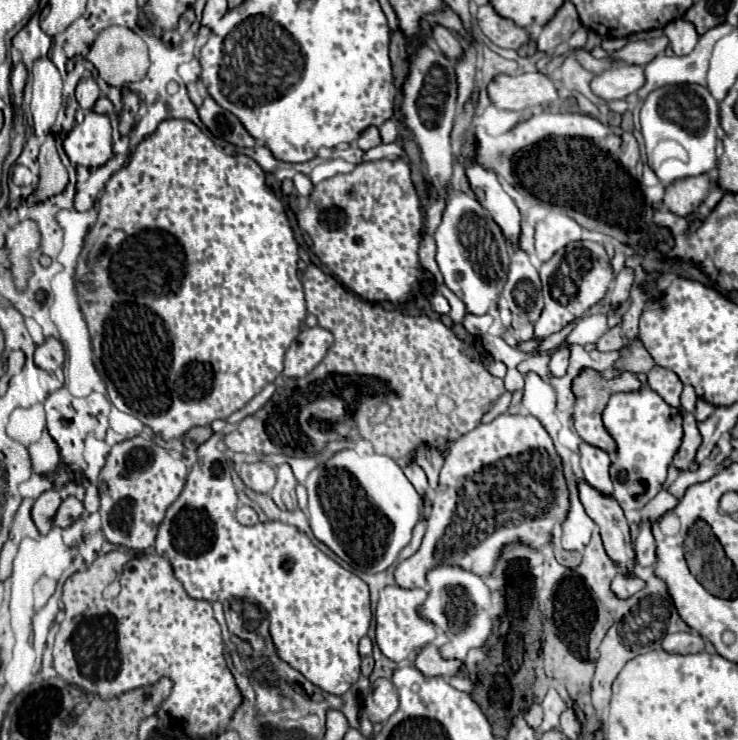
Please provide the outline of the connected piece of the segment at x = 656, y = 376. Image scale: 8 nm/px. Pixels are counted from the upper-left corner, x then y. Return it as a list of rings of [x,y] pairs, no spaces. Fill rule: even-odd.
[[[654,366],[648,372],[648,386],[652,386],[670,406],[678,408],[682,382],[680,382],[680,378],[672,370],[662,368],[662,366]]]

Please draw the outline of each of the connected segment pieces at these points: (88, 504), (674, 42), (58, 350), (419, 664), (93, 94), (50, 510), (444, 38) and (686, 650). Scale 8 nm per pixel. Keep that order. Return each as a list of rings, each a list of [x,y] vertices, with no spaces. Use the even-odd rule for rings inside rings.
[[[90,484],[86,488],[86,498],[84,498],[84,508],[88,514],[96,512],[100,508],[100,498],[98,498],[98,488],[94,484]]]
[[[682,18],[672,20],[668,26],[664,26],[664,32],[670,40],[670,48],[678,56],[684,56],[684,54],[692,52],[696,42],[698,42],[698,32],[696,32],[694,24],[690,24],[688,20],[682,20]]]
[[[46,338],[46,342],[42,346],[36,346],[34,362],[36,362],[38,368],[42,368],[46,372],[54,372],[54,370],[62,368],[62,364],[64,364],[62,342],[56,340],[56,338]]]
[[[436,644],[426,646],[416,656],[416,668],[426,676],[470,676],[468,672],[462,672],[462,666],[462,660],[442,658],[440,648]]]
[[[82,78],[76,86],[76,100],[80,104],[80,108],[90,110],[96,102],[96,98],[100,98],[100,88],[96,84],[94,78]]]
[[[48,490],[44,492],[32,506],[32,520],[38,528],[40,534],[48,534],[48,530],[52,528],[52,518],[60,506],[62,498],[56,490]]]
[[[434,26],[432,28],[432,38],[436,40],[438,48],[448,54],[448,58],[456,60],[456,54],[460,54],[460,40],[454,36],[454,32],[450,32],[444,26]]]
[[[694,632],[666,634],[662,642],[662,650],[670,654],[698,654],[704,650],[704,638],[700,638]]]

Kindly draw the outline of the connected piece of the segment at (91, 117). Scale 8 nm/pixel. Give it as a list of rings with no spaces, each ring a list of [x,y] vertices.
[[[88,112],[82,124],[76,124],[64,138],[64,152],[72,164],[82,164],[88,168],[102,166],[112,154],[110,138],[110,118],[106,114]]]

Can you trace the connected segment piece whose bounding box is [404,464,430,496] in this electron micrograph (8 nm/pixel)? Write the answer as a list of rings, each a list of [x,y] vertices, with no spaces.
[[[408,464],[406,468],[404,468],[404,474],[406,474],[406,478],[414,484],[414,488],[418,490],[418,494],[420,496],[426,496],[428,494],[428,480],[426,480],[426,474],[424,474],[424,470],[418,466],[418,464]]]

